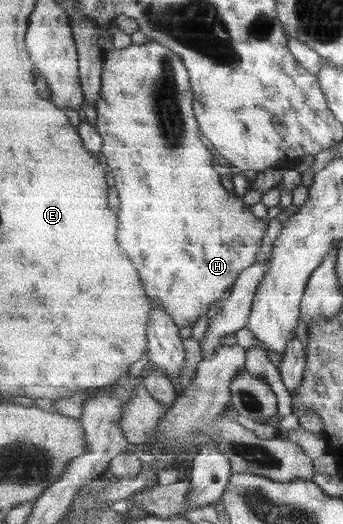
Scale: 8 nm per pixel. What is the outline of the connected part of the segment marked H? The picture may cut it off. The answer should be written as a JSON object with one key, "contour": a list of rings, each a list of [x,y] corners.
{"contour":[[[149,41],[143,45],[133,44],[123,49],[115,48],[106,55],[95,125],[104,139],[101,157],[106,163],[109,173],[113,175],[115,189],[118,189],[119,197],[123,199],[118,215],[120,221],[119,245],[123,245],[123,251],[127,253],[127,257],[131,257],[131,261],[135,261],[135,267],[139,269],[139,275],[143,277],[143,287],[145,287],[151,303],[161,304],[165,308],[165,312],[174,317],[175,324],[179,328],[193,328],[199,317],[206,315],[209,311],[211,303],[221,299],[225,293],[229,292],[238,280],[239,274],[257,261],[263,237],[267,235],[267,220],[258,218],[251,211],[252,207],[247,205],[235,191],[229,194],[229,191],[223,187],[223,183],[221,183],[223,177],[214,166],[215,159],[213,159],[209,147],[205,147],[205,143],[199,137],[200,125],[194,112],[194,89],[189,70],[183,63],[182,57],[166,45]]]}

